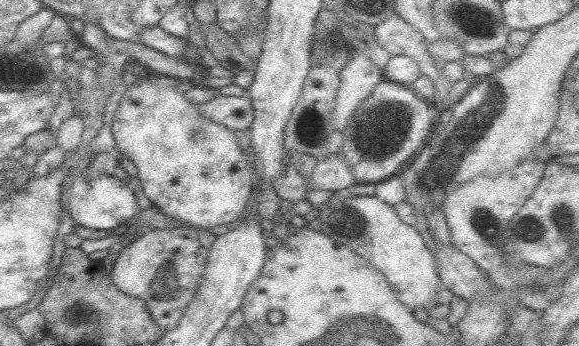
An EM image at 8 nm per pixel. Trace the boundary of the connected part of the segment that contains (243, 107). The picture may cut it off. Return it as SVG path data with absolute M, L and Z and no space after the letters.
M247 91L240 97L215 92L209 101L197 103L197 106L203 117L223 125L233 133L249 131L254 121L251 96Z

